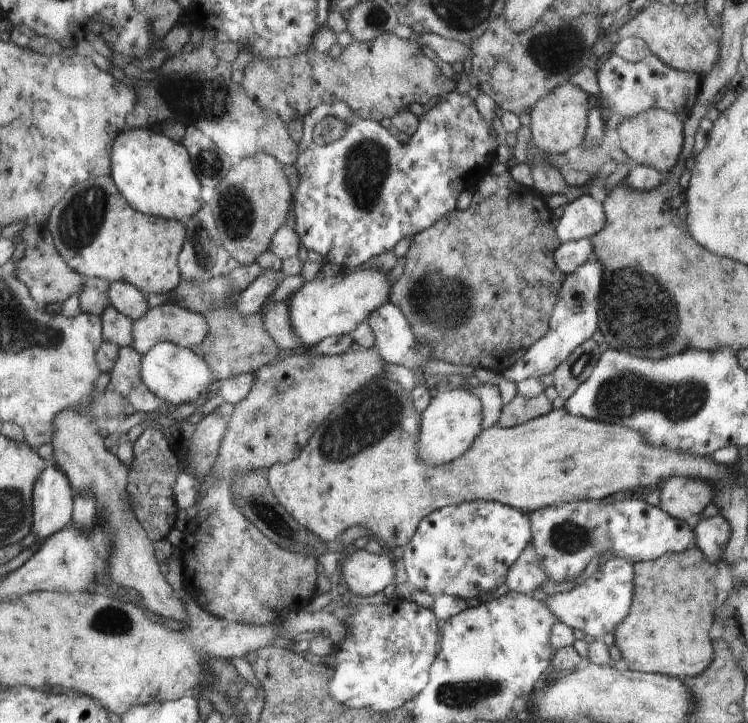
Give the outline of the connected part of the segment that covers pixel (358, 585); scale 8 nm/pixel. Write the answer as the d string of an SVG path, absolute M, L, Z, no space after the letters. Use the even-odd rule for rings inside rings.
M357 549L353 554L345 554L337 571L344 587L362 597L382 592L394 582L396 570L388 555L376 556L365 549Z

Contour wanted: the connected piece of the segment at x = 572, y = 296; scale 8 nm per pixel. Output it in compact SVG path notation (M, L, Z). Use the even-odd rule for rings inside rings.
M597 258L585 262L566 275L566 282L563 282L562 289L558 292L558 302L549 321L549 332L528 350L522 360L503 373L504 379L517 383L527 378L540 378L553 373L575 348L585 340L592 339L592 334L600 328L598 309L602 275L603 268Z

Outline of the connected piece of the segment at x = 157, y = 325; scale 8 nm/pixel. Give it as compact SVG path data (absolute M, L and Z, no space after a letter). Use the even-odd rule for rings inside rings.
M167 302L148 310L144 317L133 319L132 346L141 355L148 353L154 345L166 341L191 349L200 345L208 336L208 332L209 325L205 315L189 311L177 302Z

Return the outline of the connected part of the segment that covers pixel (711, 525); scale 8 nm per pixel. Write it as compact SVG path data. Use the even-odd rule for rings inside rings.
M720 514L698 520L693 526L694 542L706 558L720 562L725 556L725 546L731 537L731 526Z

